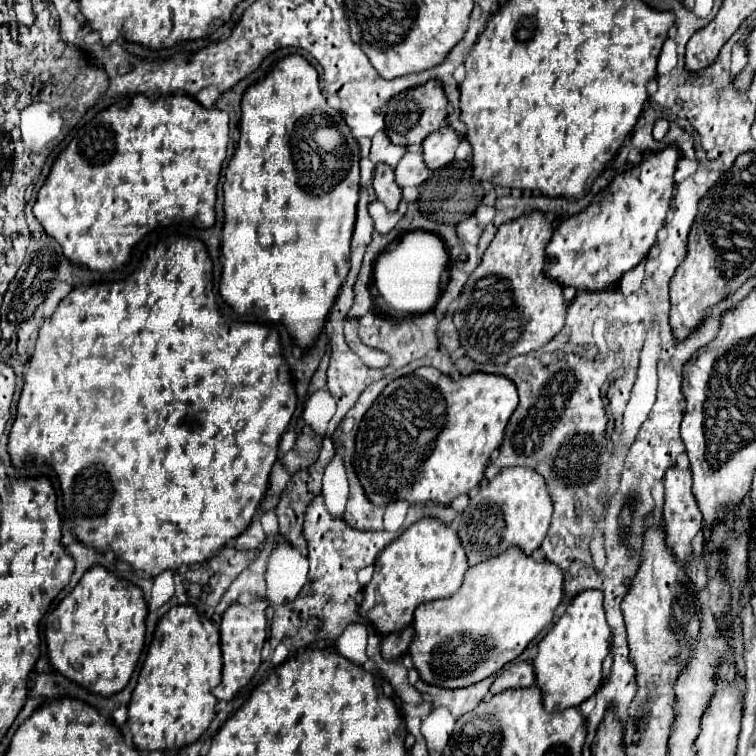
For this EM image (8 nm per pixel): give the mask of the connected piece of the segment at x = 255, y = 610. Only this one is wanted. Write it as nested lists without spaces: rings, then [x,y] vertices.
[[[256,602],[256,604],[232,604],[224,614],[220,622],[220,648],[222,648],[222,682],[212,690],[212,694],[218,700],[232,700],[232,696],[244,688],[254,672],[260,666],[260,654],[262,646],[266,640],[266,602]]]

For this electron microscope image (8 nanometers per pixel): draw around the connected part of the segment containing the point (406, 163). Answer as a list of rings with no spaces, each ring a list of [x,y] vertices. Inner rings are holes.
[[[412,148],[404,154],[404,158],[398,162],[396,170],[396,182],[398,186],[420,186],[428,176],[430,170],[426,168],[424,160],[422,160],[422,150],[420,148]]]

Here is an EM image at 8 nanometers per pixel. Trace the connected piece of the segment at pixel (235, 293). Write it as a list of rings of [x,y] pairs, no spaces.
[[[290,54],[282,60],[278,60],[268,76],[252,86],[246,88],[242,98],[242,118],[240,118],[240,140],[234,150],[234,156],[228,162],[226,168],[226,182],[224,182],[224,212],[226,222],[222,230],[222,254],[224,254],[224,270],[222,270],[222,282],[220,282],[220,294],[226,304],[230,304],[238,314],[244,314],[246,310],[253,311],[260,323],[272,322],[284,324],[288,332],[298,340],[302,348],[310,348],[314,338],[320,334],[324,320],[336,300],[336,294],[350,270],[350,236],[356,222],[356,204],[358,204],[358,192],[360,192],[360,166],[358,166],[360,150],[358,142],[350,134],[348,126],[344,124],[342,116],[328,106],[316,68],[302,58],[300,54]]]

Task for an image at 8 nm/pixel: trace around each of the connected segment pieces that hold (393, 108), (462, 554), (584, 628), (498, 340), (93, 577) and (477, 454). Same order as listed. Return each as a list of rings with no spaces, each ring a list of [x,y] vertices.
[[[428,80],[426,84],[418,88],[410,88],[406,92],[400,92],[388,102],[388,112],[386,112],[386,134],[394,144],[410,146],[410,144],[420,144],[426,136],[436,132],[448,116],[448,100],[442,88],[440,80]]]
[[[424,516],[404,530],[378,556],[374,576],[364,588],[366,596],[360,604],[360,614],[372,620],[382,634],[398,632],[412,622],[412,614],[418,604],[450,598],[462,586],[466,570],[466,550],[458,540],[458,532],[440,518]]]
[[[580,592],[570,602],[562,618],[542,638],[542,642],[538,644],[538,654],[534,658],[536,684],[544,694],[544,708],[548,712],[580,706],[586,698],[596,692],[602,682],[602,660],[610,652],[610,638],[612,632],[604,614],[602,592]]]
[[[528,212],[526,216],[520,216],[518,220],[502,224],[502,228],[498,228],[498,236],[494,236],[490,248],[486,248],[482,256],[482,262],[470,274],[460,294],[458,310],[454,312],[454,324],[460,332],[464,354],[472,360],[506,364],[510,356],[528,354],[532,350],[542,348],[550,338],[554,338],[562,330],[568,310],[562,294],[564,286],[544,274],[544,250],[552,238],[552,232],[554,222],[548,216],[542,216],[542,212]]]
[[[100,564],[92,566],[46,618],[48,656],[54,670],[90,692],[102,696],[120,692],[142,654],[146,614],[148,604],[140,586],[120,580]]]
[[[418,368],[412,374],[400,376],[396,380],[392,380],[384,392],[378,396],[378,400],[372,404],[372,408],[366,412],[366,416],[360,422],[360,430],[356,436],[356,454],[354,454],[354,466],[358,472],[358,478],[368,494],[368,498],[378,504],[378,506],[386,506],[388,502],[392,502],[392,498],[402,498],[408,500],[412,504],[424,504],[428,500],[436,502],[436,504],[450,504],[456,496],[460,494],[468,494],[472,488],[476,488],[480,484],[480,480],[484,478],[484,470],[490,462],[490,454],[502,444],[504,438],[504,428],[510,420],[510,416],[514,414],[514,408],[518,406],[518,392],[514,388],[514,382],[502,374],[486,374],[486,372],[472,372],[468,376],[460,376],[460,378],[450,378],[446,374],[442,374],[436,368]]]

